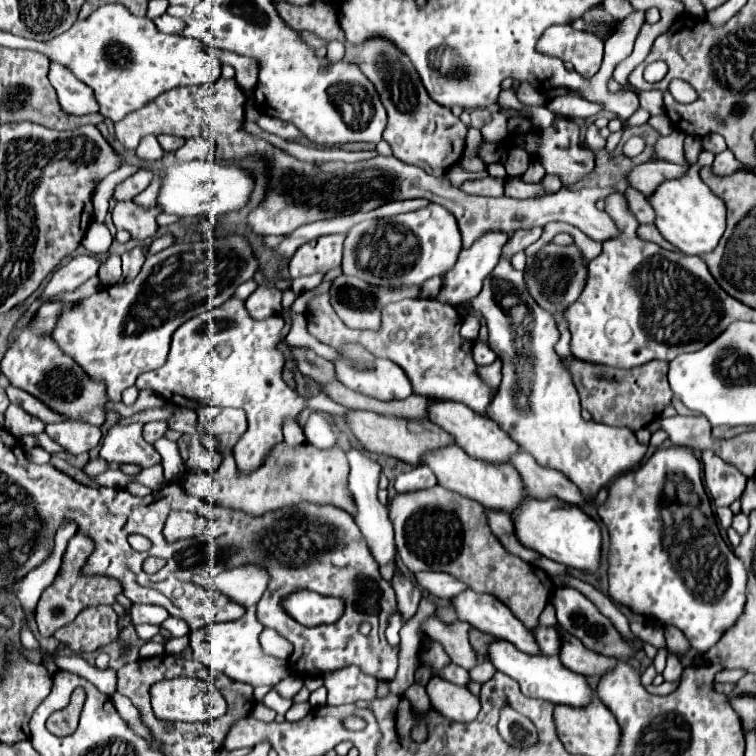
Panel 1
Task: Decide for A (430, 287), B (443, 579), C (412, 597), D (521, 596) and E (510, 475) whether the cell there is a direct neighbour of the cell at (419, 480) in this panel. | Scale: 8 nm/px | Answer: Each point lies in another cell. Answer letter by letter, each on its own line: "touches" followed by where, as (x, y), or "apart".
A: apart
B: apart
C: apart
D: touches (417, 490)
E: touches (431, 471)

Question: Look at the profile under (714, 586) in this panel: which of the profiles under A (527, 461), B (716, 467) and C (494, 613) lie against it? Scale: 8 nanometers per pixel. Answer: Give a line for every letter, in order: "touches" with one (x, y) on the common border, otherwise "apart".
A: apart
B: touches (704, 484)
C: apart

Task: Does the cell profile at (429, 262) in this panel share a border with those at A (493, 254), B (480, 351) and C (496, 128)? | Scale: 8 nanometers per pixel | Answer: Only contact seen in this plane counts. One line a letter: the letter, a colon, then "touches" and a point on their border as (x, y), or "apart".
A: touches (455, 262)
B: apart
C: apart

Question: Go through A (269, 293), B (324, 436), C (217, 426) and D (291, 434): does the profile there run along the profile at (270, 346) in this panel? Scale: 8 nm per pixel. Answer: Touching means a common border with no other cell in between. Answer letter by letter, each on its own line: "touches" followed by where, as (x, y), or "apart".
A: touches (256, 317)
B: touches (321, 412)
C: touches (233, 407)
D: touches (282, 427)

